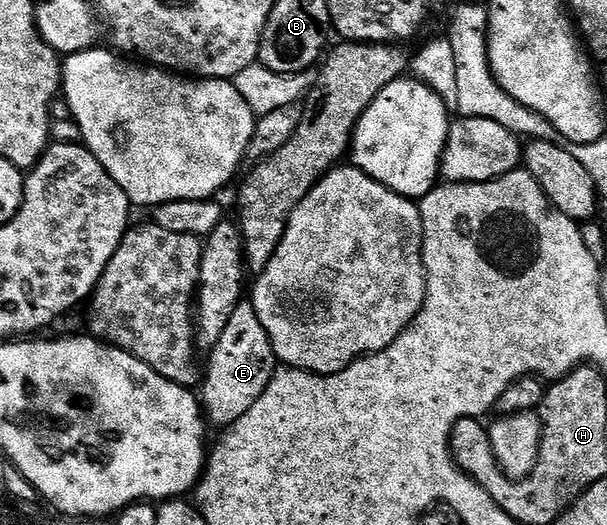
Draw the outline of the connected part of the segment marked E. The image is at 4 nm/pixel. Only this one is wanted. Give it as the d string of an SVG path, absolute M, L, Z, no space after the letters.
M244 299L236 307L221 339L211 349L208 357L210 365L206 367L200 389L202 409L211 424L213 422L222 425L221 427L229 427L253 407L278 370L278 360L269 334L258 320L251 300Z

